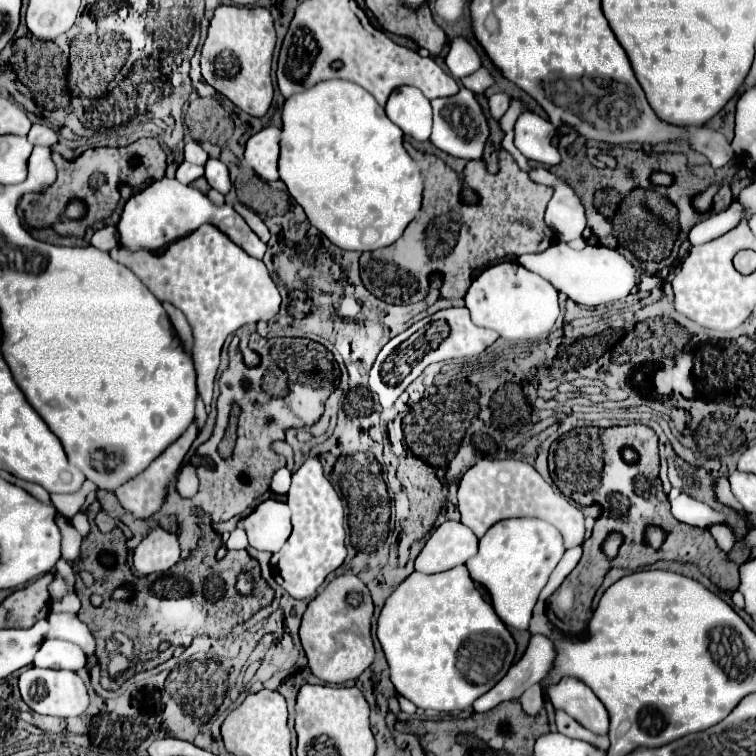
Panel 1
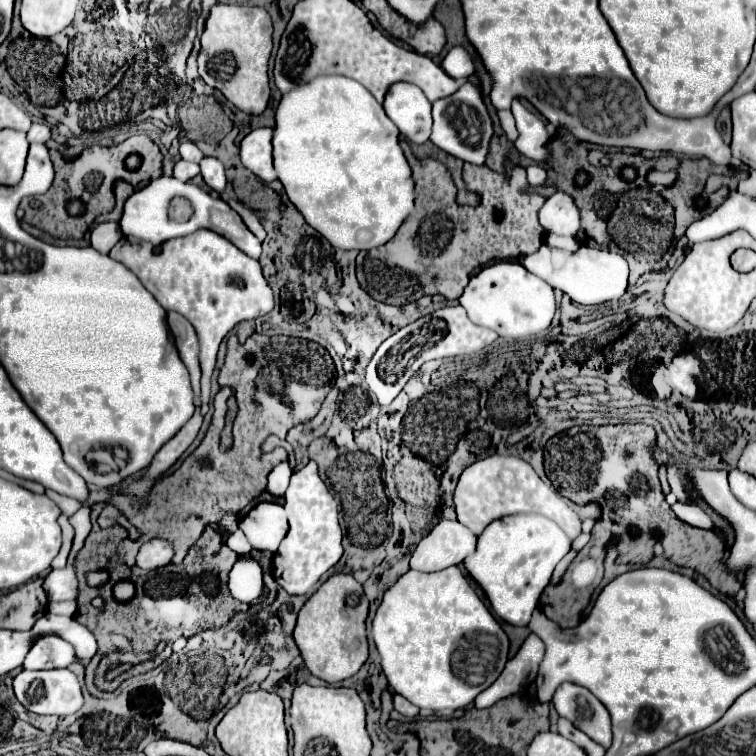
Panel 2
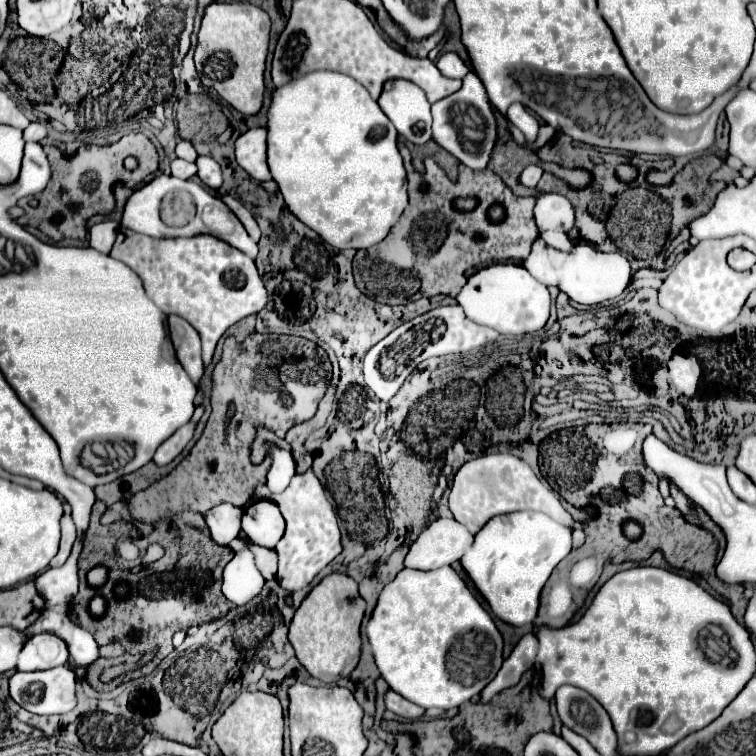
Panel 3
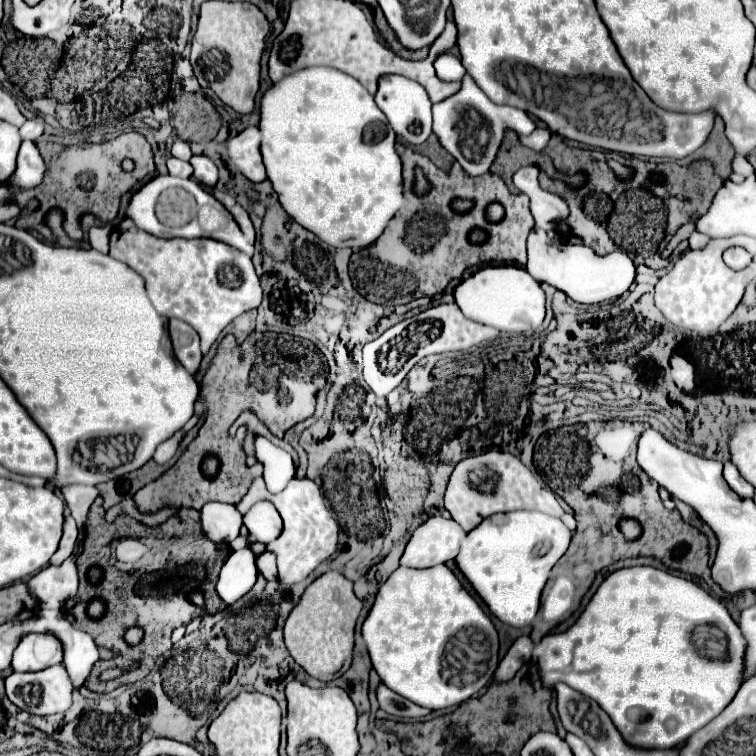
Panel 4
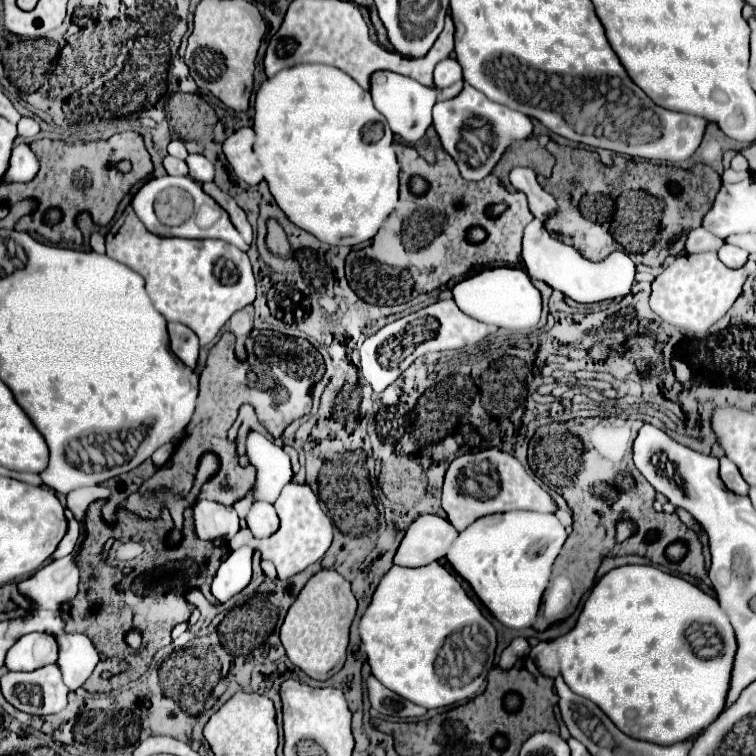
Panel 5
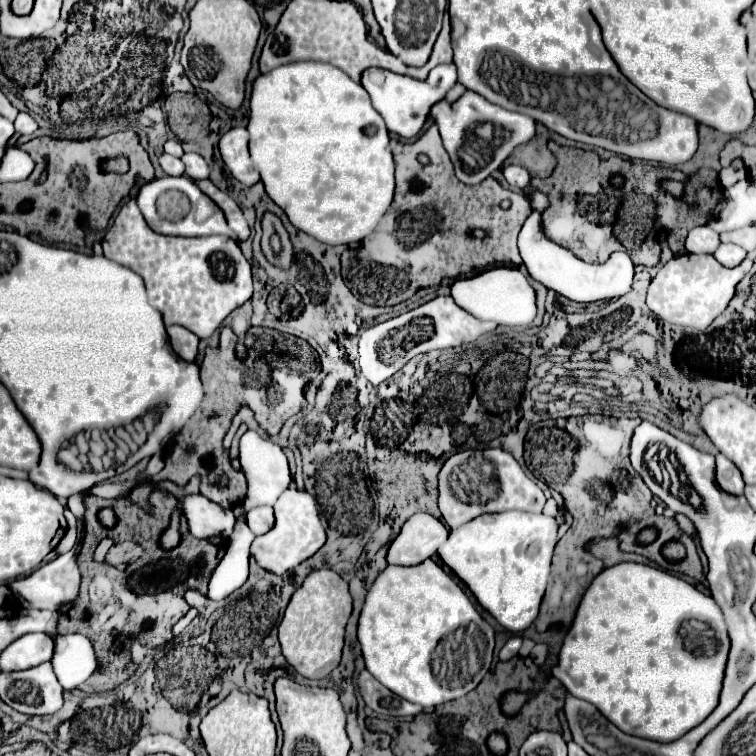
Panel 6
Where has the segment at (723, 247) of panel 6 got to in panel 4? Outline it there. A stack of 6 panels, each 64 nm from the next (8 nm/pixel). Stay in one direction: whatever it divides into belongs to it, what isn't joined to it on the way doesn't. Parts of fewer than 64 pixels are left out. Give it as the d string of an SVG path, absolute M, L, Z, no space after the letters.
M728 248L724 252L724 262L732 268L732 270L742 270L752 262L752 254L746 252L744 248Z

